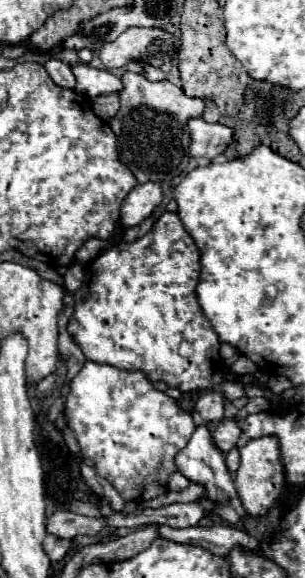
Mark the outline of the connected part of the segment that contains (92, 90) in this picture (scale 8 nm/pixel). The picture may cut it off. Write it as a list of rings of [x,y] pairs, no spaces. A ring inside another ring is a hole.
[[[81,61],[73,63],[71,69],[73,69],[73,75],[77,77],[77,85],[75,85],[77,93],[97,97],[97,95],[117,93],[123,87],[121,79],[105,69],[95,69],[95,67],[81,63]]]

